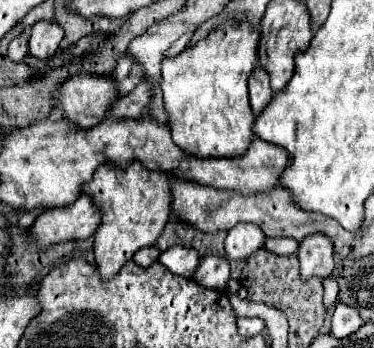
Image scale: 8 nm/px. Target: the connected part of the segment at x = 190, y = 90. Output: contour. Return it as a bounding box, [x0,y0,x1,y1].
[160,16,258,158]

